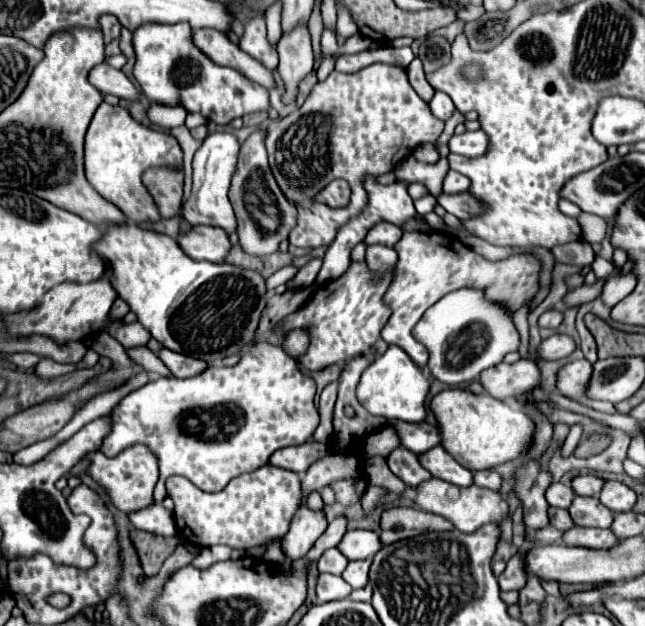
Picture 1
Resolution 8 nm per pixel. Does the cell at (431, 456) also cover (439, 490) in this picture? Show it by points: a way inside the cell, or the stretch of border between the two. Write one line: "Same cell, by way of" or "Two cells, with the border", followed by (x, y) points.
Two cells, with the border (433, 478), (442, 479), (442, 481), (446, 481), (446, 483), (451, 483), (452, 485), (457, 485), (458, 487), (470, 488), (475, 486)

